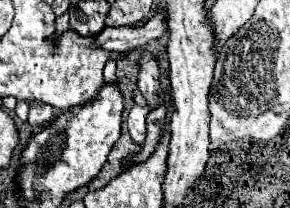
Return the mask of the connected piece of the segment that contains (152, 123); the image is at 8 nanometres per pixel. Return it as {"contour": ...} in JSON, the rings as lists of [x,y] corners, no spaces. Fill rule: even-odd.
{"contour":[[[160,103],[154,111],[150,111],[150,115],[148,115],[148,137],[146,137],[146,141],[142,145],[142,151],[138,155],[134,155],[134,157],[128,157],[124,161],[124,165],[128,165],[128,163],[142,163],[154,153],[156,145],[160,143],[160,139],[164,135],[166,117],[168,117],[168,109],[166,109],[164,103]]]}

